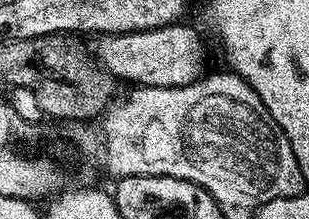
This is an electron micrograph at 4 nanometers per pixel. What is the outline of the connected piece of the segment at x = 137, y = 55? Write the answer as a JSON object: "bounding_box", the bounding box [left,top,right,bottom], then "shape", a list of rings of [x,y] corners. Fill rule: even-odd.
{"bounding_box":[93,23,202,88],"shape":[[[173,23],[146,32],[101,34],[93,52],[99,64],[113,77],[136,81],[139,86],[152,88],[162,86],[188,86],[199,80],[202,69],[200,49],[196,46],[194,33],[186,25]]]}

